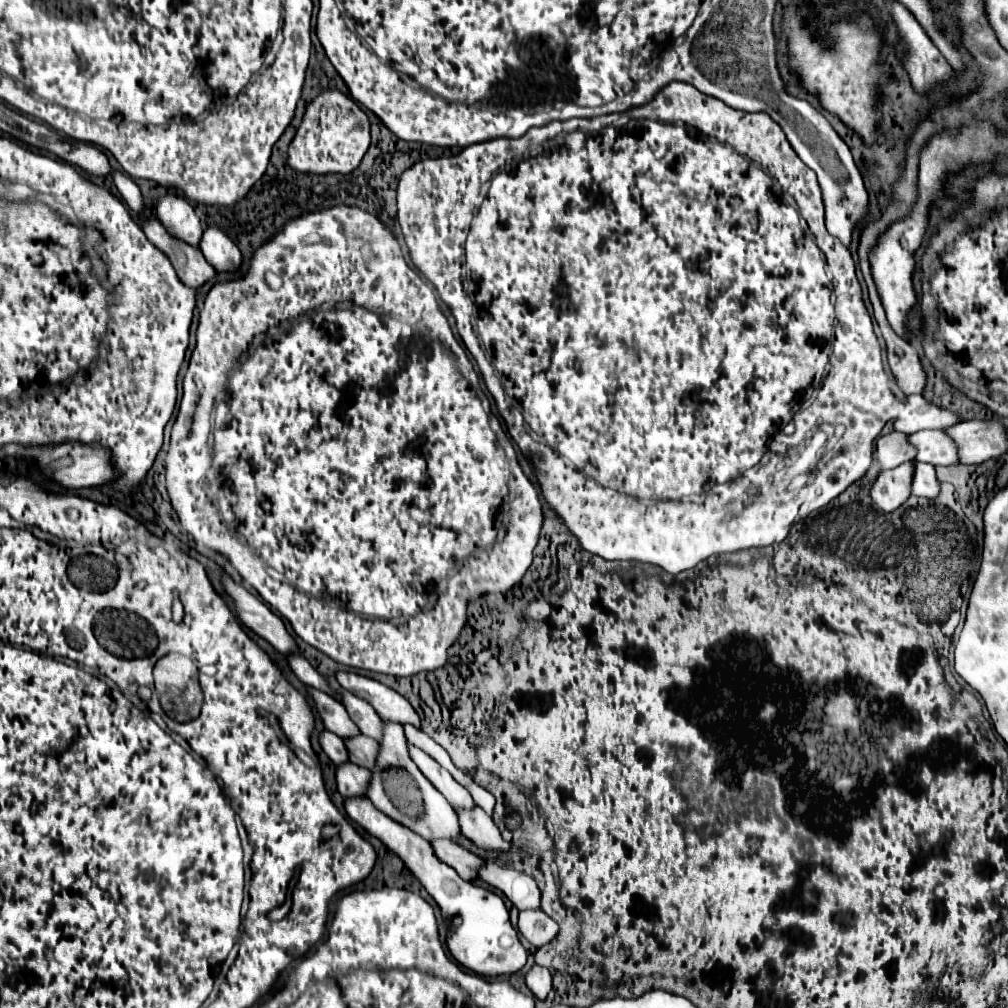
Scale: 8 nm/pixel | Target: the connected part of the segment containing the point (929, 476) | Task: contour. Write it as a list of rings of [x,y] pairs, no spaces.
[[[917,462],[915,478],[913,478],[913,496],[935,498],[941,492],[939,480],[935,476],[935,468],[925,462]]]

